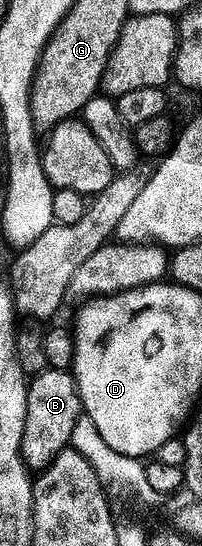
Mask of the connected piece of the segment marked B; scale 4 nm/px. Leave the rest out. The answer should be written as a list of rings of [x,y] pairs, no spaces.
[[[45,368],[45,371],[38,378],[34,377],[30,381],[29,391],[27,392],[27,424],[23,428],[23,444],[21,445],[21,459],[24,460],[30,471],[46,470],[62,452],[70,449],[72,433],[75,432],[75,426],[82,415],[83,407],[79,396],[79,388],[69,370]]]

